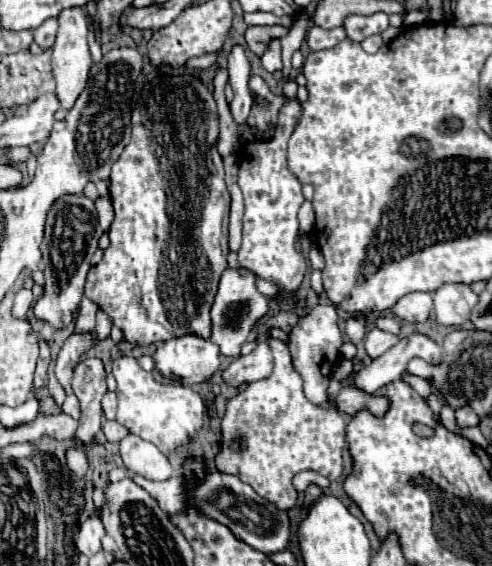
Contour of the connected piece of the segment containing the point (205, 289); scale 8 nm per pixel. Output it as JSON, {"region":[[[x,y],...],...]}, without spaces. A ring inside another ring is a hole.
{"region":[[[182,74],[182,76],[158,76],[152,82],[148,82],[142,90],[142,96],[138,100],[138,106],[132,112],[132,140],[112,166],[110,174],[110,198],[114,204],[116,218],[110,226],[110,246],[104,252],[104,258],[100,264],[92,266],[86,278],[86,298],[90,298],[94,304],[98,304],[108,318],[112,320],[114,326],[118,326],[124,334],[124,340],[136,346],[150,346],[160,340],[170,340],[176,336],[184,334],[198,334],[200,338],[210,336],[210,306],[218,288],[220,274],[228,266],[228,224],[230,211],[230,194],[224,181],[225,171],[223,159],[216,150],[216,140],[218,140],[218,114],[216,114],[216,102],[210,94],[210,90],[202,84],[200,78]]]}

